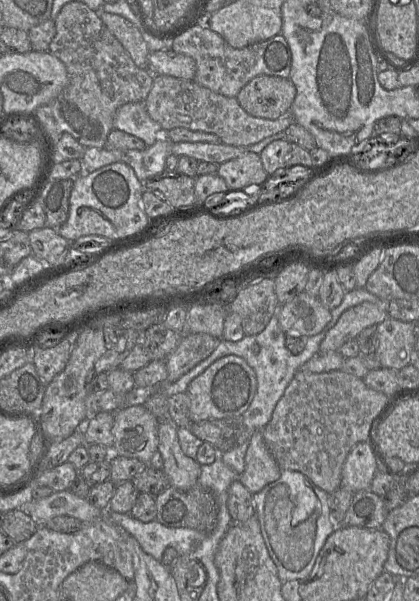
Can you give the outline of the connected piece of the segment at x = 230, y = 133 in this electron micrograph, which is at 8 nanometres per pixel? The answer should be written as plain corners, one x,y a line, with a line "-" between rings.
154,75
153,85
145,100
145,105
149,116
161,125
164,132
177,127
203,131
216,134
223,143
234,146
250,146
258,143
266,137
285,131
293,122
291,110
289,114
284,114
275,120
255,117
241,107
236,97
227,97
216,93
194,80
180,79
169,75

